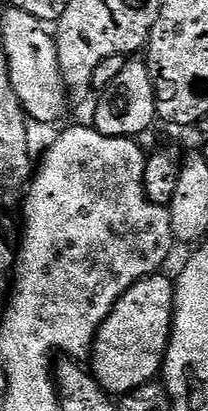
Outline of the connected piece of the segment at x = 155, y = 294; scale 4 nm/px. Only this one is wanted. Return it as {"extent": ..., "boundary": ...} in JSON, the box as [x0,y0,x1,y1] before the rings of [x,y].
{"extent":[89,273,175,395],"boundary":[[[156,273],[137,281],[119,298],[113,313],[109,313],[95,335],[95,346],[89,356],[90,370],[108,395],[128,395],[162,372],[174,320],[175,279],[167,273]]]}

